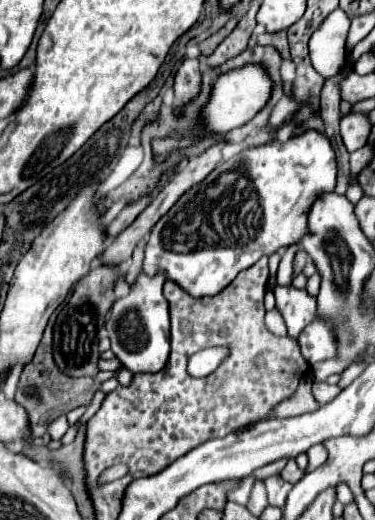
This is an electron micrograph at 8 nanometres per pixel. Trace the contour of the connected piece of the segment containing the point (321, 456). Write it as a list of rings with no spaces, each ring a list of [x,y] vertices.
[[[315,444],[315,446],[311,446],[311,448],[307,450],[307,456],[309,456],[309,466],[307,466],[305,472],[319,468],[319,466],[327,460],[327,450],[325,450],[323,444]]]

